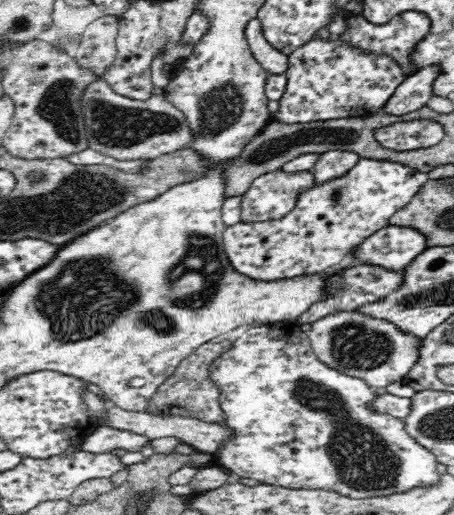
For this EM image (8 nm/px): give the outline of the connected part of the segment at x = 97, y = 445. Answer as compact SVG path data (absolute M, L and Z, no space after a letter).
M106 428L95 429L81 444L83 450L92 454L104 454L115 450L141 451L150 439L133 433L111 432Z

